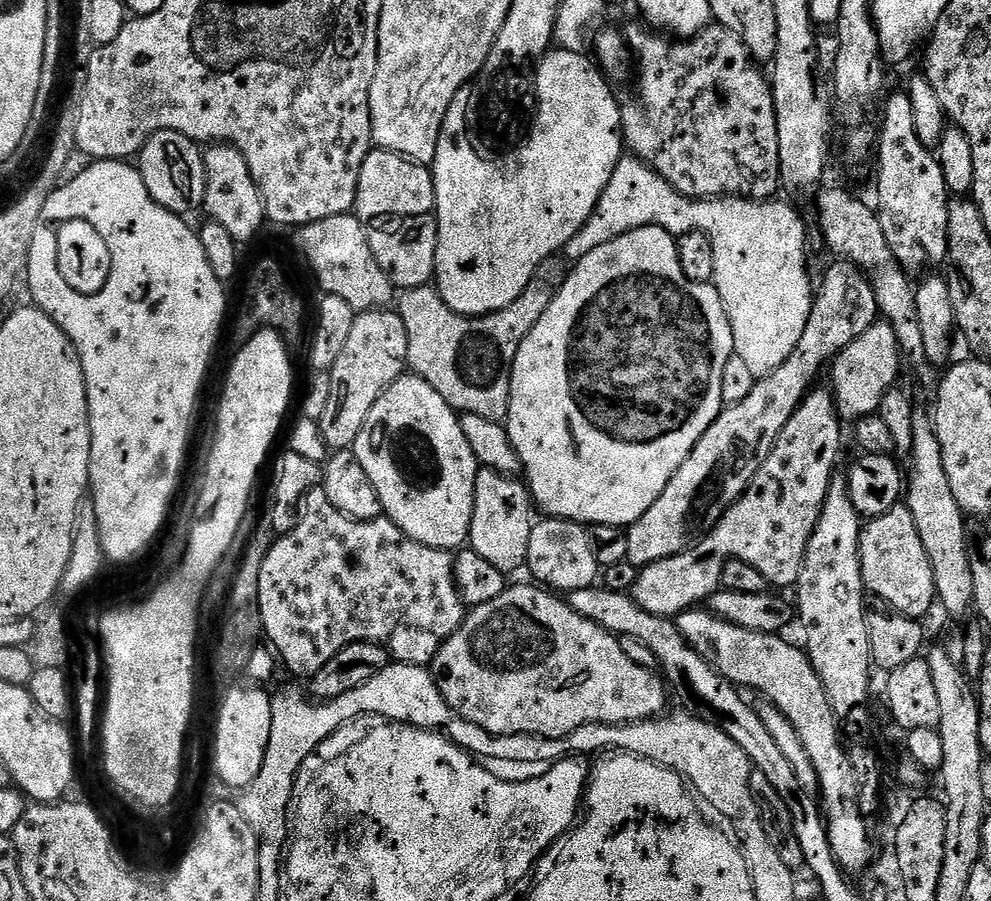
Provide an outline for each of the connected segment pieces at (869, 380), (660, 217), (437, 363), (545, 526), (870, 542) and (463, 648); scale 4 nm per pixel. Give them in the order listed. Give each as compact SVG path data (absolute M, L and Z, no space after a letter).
M877 322L862 334L846 350L836 355L830 365L832 384L830 391L832 400L836 403L836 411L841 421L857 422L864 416L879 413L882 398L897 383L902 368L902 353L894 338L894 330L887 322Z
M624 154L618 166L614 166L614 174L610 174L610 182L606 182L606 190L602 190L598 206L594 206L594 214L590 214L582 230L570 238L563 255L572 262L581 260L594 250L594 246L602 246L642 226L658 226L677 238L691 232L705 232L714 246L712 280L722 298L722 306L734 334L735 356L742 358L742 362L746 362L748 369L758 378L769 376L782 366L782 362L786 362L786 358L790 358L794 346L798 346L798 338L802 338L802 330L806 330L814 299L814 284L812 288L812 280L808 277L808 234L804 230L803 218L790 205L783 204L780 198L763 202L739 198L694 200L674 190L670 182L663 180L653 168L647 168L635 156Z
M557 254L546 258L546 262L542 262L542 266L538 266L538 270L534 270L534 278L530 278L530 282L526 286L526 290L522 290L522 294L512 303L509 308L503 308L497 312L490 313L489 316L463 316L454 310L450 310L450 306L446 306L446 302L441 298L439 291L435 287L425 286L423 288L405 288L399 293L398 311L402 322L406 322L406 338L408 339L408 363L411 375L421 376L426 382L430 382L430 386L434 386L434 390L438 390L438 394L442 394L442 398L446 398L446 402L451 408L456 409L457 413L478 414L478 418L490 418L497 422L507 421L508 407L510 406L510 382L512 381L512 367L514 366L514 358L518 358L518 350L522 346L522 342L526 338L526 334L530 334L530 330L534 326L538 326L538 318L542 318L542 314L546 314L546 310L550 310L550 302L554 302L554 298L558 294L558 290L562 290L562 286L566 282L570 271L570 264L563 255Z
M537 519L530 534L530 550L526 565L527 571L532 571L531 579L560 594L593 587L602 569L594 558L594 546L588 534L589 529L583 524L577 524L575 520Z
M903 503L896 504L889 512L882 514L877 520L867 521L860 534L860 569L865 589L872 592L880 600L885 600L887 607L903 616L924 618L937 603L934 586L934 570L930 570L930 558L926 558L926 546L922 546L922 538L918 538L918 526L914 526L914 518Z
M527 583L516 584L513 588L512 585L505 587L504 592L498 594L498 598L494 598L494 602L486 602L482 606L471 609L465 615L462 626L458 626L455 634L445 642L442 650L438 650L438 654L432 659L430 668L436 677L436 685L452 712L456 713L461 720L486 730L491 737L538 736L542 740L562 740L565 736L573 736L576 731L585 728L588 724L610 724L613 726L639 724L641 720L651 720L659 717L665 711L664 703L667 702L668 696L670 700L670 692L665 681L653 669L643 668L632 662L619 646L617 637L602 626L590 622L590 618L582 618L582 614L578 614L568 605L567 599L561 598L535 583Z

